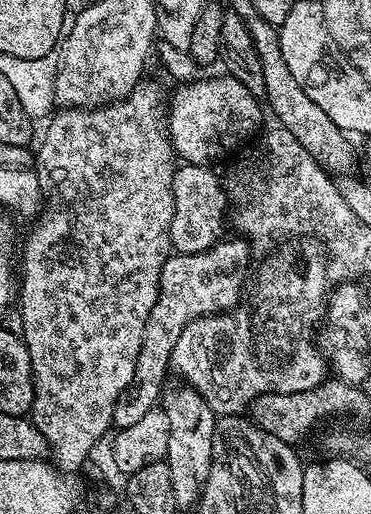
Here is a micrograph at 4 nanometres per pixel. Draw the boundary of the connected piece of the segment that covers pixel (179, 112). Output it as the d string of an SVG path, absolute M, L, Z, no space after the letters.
M232 75L202 79L195 78L189 84L175 87L174 97L168 100L166 130L179 161L210 166L215 163L213 160L222 160L230 155L233 157L243 145L255 139L259 131L257 128L262 124L263 105L259 97L253 96Z

